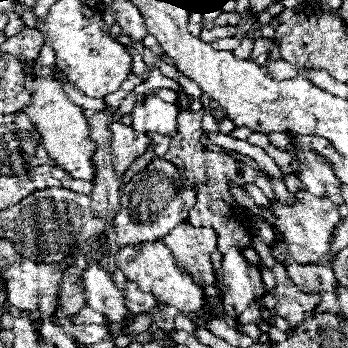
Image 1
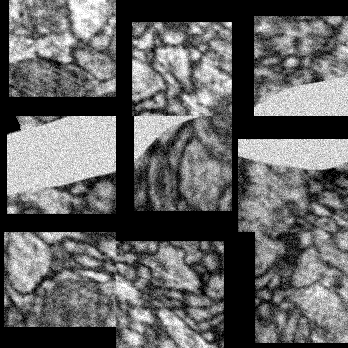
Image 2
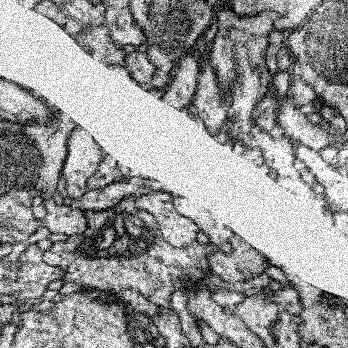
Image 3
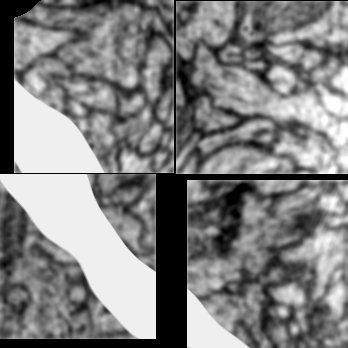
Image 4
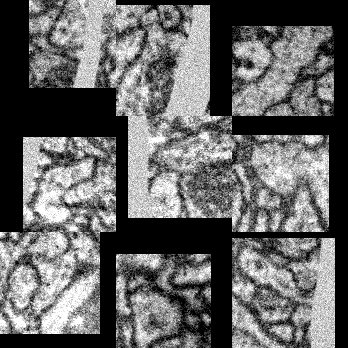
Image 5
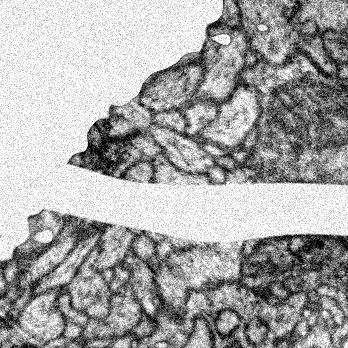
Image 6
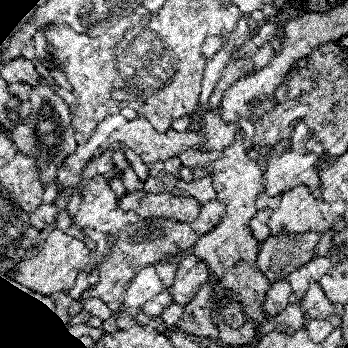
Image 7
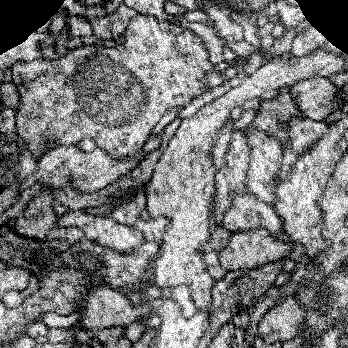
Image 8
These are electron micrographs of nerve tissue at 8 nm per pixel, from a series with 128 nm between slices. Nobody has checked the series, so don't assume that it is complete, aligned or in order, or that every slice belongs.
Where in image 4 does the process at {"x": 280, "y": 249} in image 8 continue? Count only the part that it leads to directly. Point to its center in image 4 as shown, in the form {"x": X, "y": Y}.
{"x": 94, "y": 93}

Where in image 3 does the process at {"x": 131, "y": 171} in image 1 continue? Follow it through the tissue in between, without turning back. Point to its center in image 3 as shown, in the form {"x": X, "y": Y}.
{"x": 107, "y": 173}

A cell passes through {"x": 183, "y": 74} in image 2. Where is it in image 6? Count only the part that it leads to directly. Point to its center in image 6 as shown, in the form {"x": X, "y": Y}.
{"x": 222, "y": 263}

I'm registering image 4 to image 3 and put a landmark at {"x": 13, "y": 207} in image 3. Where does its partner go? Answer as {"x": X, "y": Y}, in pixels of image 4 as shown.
{"x": 11, "y": 261}

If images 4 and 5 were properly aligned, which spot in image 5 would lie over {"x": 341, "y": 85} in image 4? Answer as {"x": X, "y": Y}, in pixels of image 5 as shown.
{"x": 241, "y": 54}

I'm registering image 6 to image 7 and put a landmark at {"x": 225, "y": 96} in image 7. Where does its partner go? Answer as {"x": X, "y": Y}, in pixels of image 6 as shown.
{"x": 253, "y": 270}

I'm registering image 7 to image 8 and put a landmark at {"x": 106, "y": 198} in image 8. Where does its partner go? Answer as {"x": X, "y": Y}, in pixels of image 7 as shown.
{"x": 151, "y": 170}

